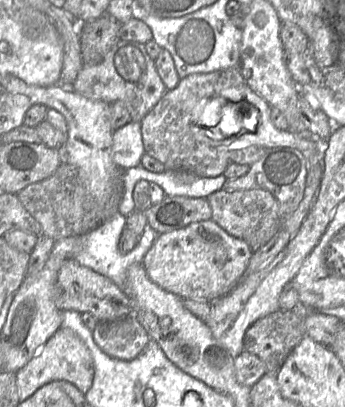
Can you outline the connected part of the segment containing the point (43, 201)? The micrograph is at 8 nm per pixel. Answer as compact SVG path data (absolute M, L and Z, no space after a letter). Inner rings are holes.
M63 161L50 177L30 184L17 193L24 208L40 224L41 234L54 241L70 236L81 236L95 230L119 212L124 193L123 172L115 176L111 194L94 199L80 180L77 169Z

